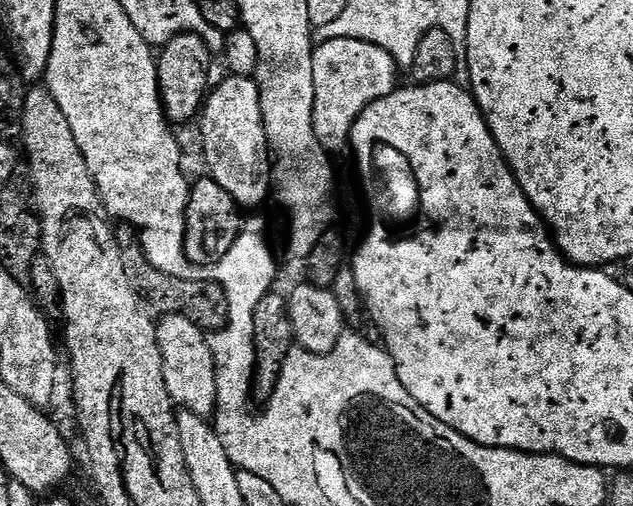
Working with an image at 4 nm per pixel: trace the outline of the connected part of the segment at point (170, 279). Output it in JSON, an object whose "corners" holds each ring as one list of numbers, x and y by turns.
{"corners":[[125,224,119,227,114,230,114,238,118,241,120,248,120,264,124,264,124,276,128,276,128,284,151,311,158,310,157,312,161,315,179,314,197,322,203,328,209,327,209,322,214,322,217,318,219,321,224,310,226,294,217,281,197,282,194,278,178,278,182,276,169,270,152,268,152,264,146,259,146,253,138,242,134,227]]}

